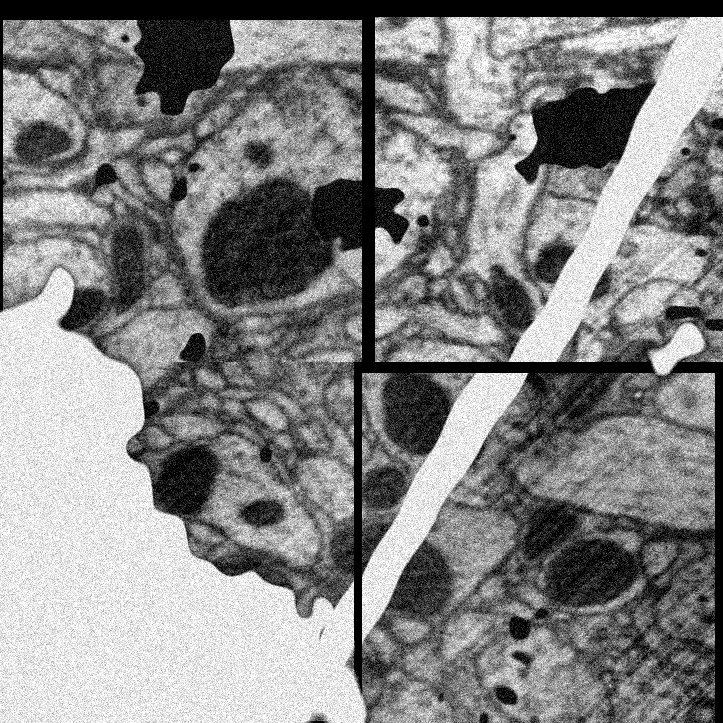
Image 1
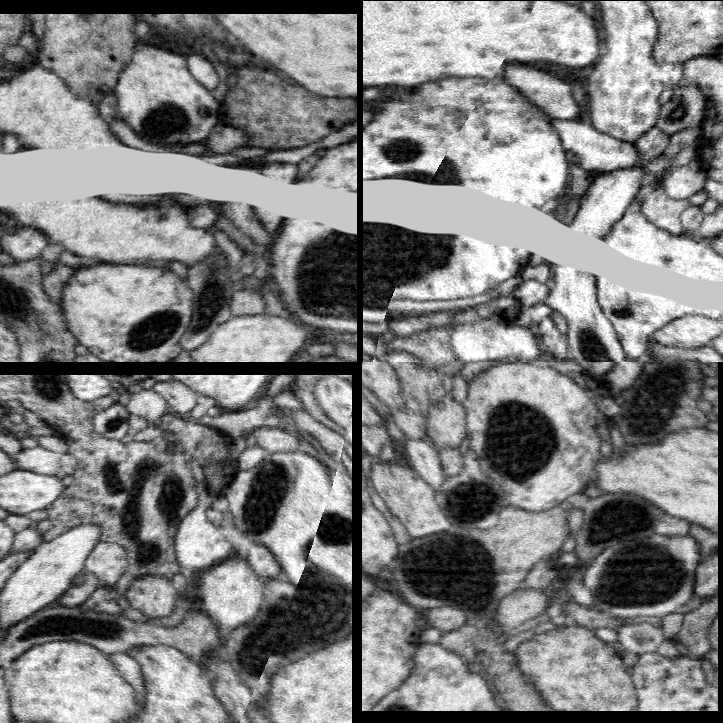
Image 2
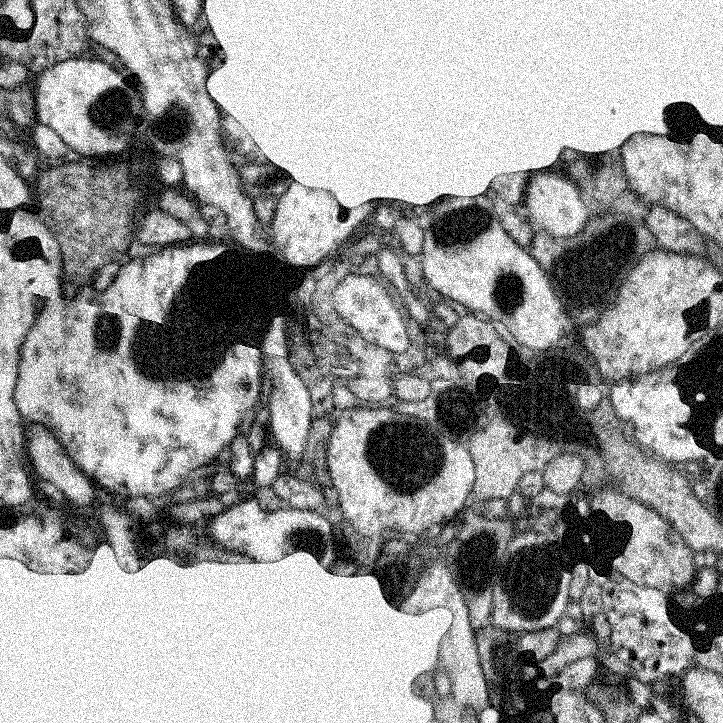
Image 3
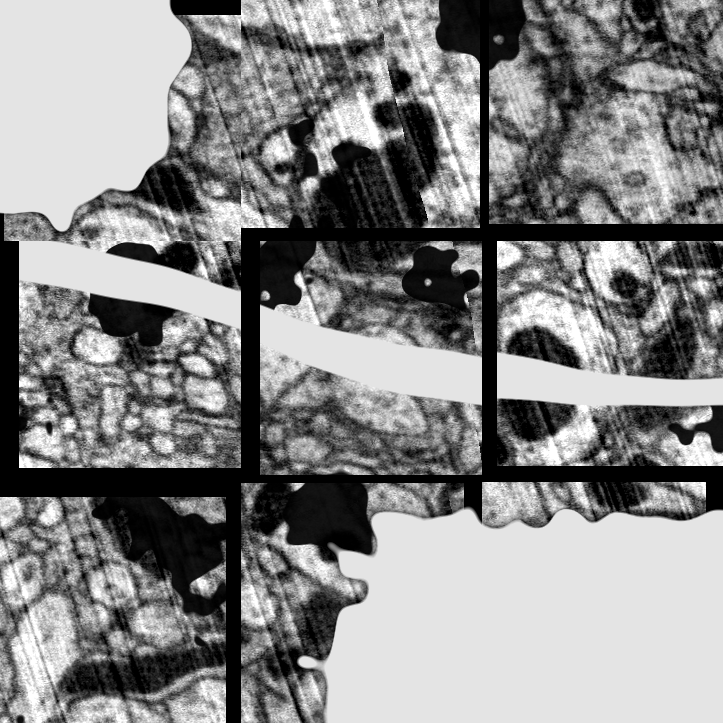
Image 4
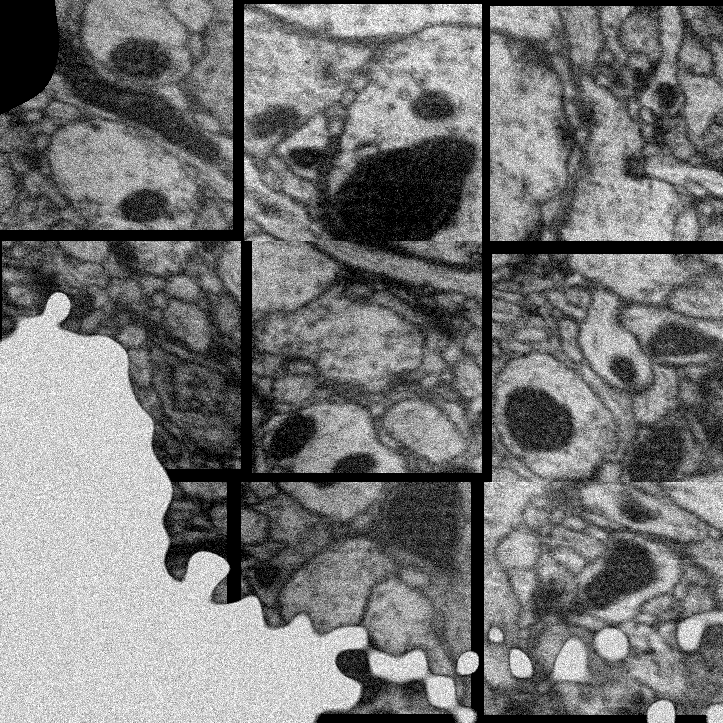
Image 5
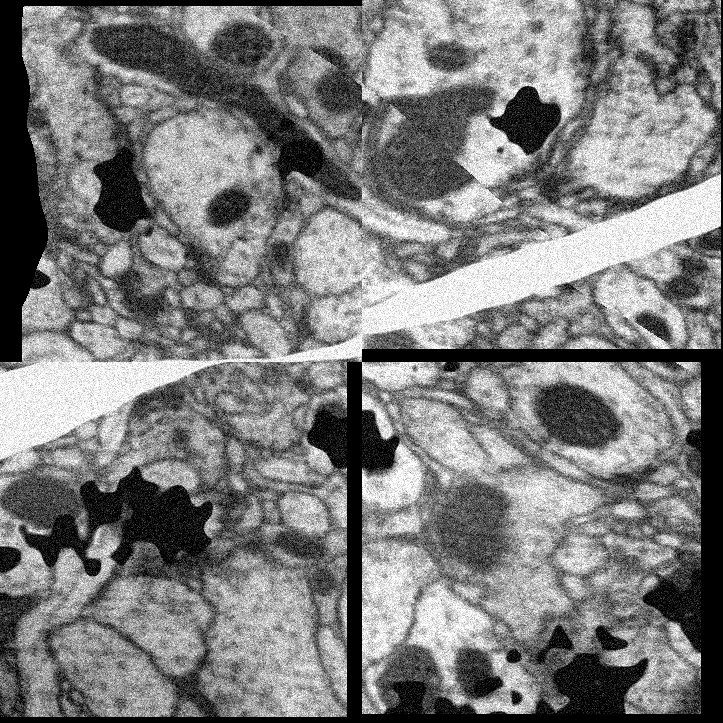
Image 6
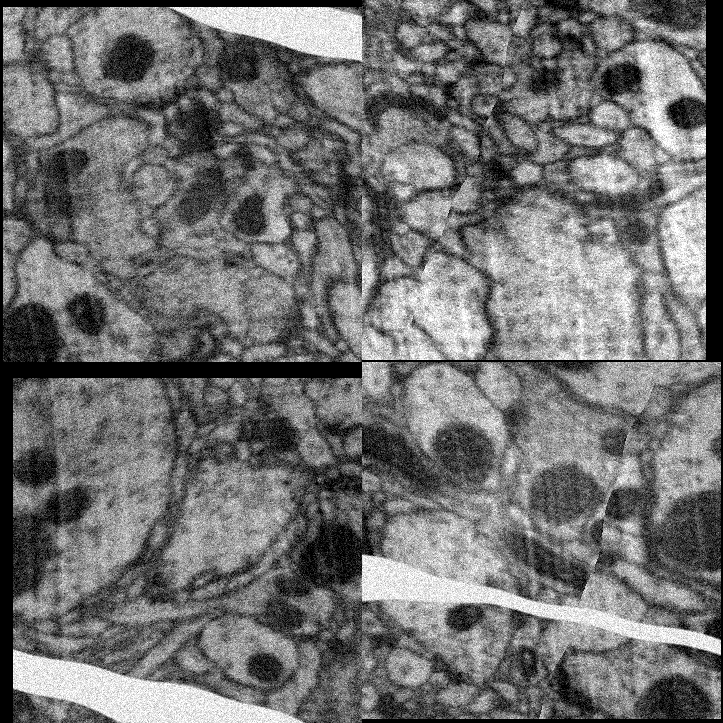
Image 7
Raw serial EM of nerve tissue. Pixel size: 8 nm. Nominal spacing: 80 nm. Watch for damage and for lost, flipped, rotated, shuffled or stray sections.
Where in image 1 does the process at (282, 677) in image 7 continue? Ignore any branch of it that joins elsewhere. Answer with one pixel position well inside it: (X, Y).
(507, 184)

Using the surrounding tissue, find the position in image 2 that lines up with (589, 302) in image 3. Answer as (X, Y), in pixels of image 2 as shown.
(338, 613)

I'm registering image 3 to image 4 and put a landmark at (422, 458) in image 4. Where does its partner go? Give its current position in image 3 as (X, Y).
(429, 342)

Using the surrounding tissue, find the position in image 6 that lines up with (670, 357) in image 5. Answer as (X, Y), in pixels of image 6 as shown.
(695, 301)

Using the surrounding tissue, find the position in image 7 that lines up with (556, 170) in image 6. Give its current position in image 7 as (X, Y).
(159, 566)

